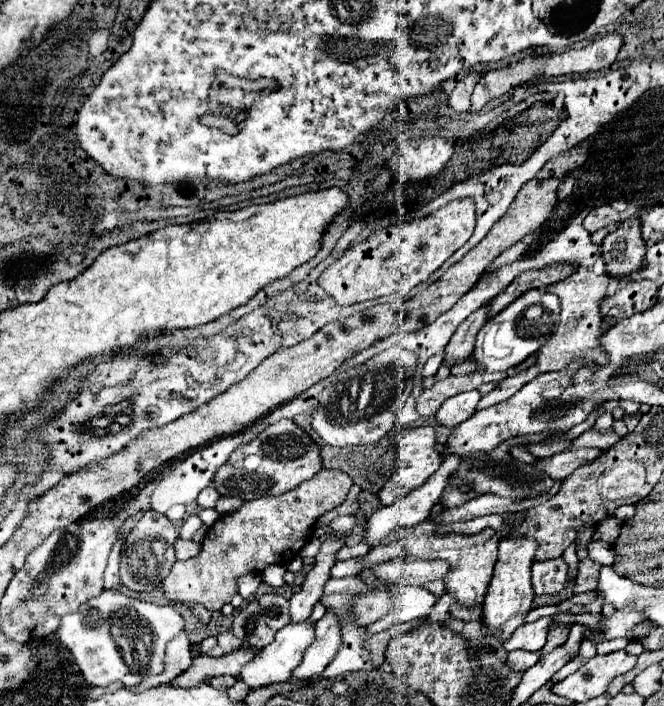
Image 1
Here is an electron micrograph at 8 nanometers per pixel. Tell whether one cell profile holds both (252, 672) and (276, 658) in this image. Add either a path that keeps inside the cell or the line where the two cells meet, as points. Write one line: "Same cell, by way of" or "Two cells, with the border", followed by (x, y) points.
Same cell, by way of (264, 665)

